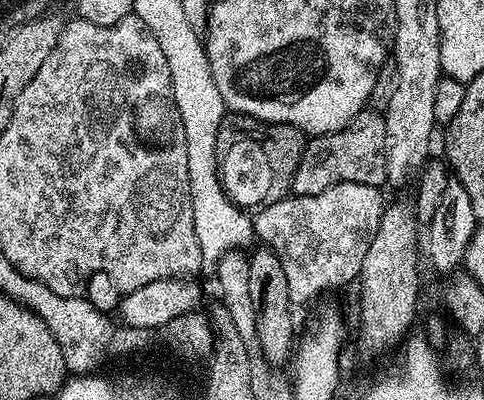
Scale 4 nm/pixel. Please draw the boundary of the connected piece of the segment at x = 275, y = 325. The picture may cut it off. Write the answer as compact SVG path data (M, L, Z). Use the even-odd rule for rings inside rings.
M258 247L254 254L249 254L250 266L248 267L248 284L251 292L252 302L255 303L256 331L259 332L259 347L262 352L262 359L273 367L279 367L291 360L292 354L296 349L296 337L294 341L294 313L288 295L287 276L281 267L280 259L274 254L273 250L267 247Z

